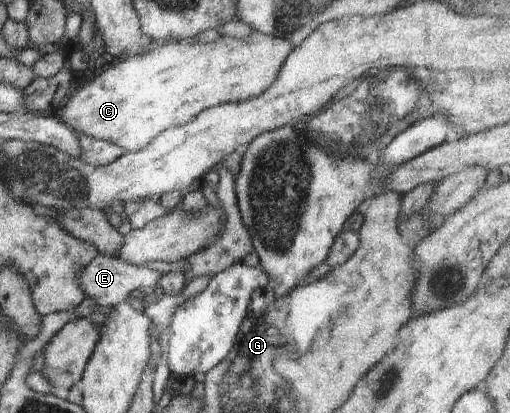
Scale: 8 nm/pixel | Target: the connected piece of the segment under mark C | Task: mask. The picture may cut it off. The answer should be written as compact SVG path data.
M253 31L250 36L243 38L222 35L220 39L207 44L195 39L152 44L145 52L115 60L108 68L98 70L83 86L69 94L58 113L62 114L62 120L74 131L114 143L124 152L136 152L164 129L182 126L194 120L204 109L256 98L274 84L293 48L288 39L265 35L260 31Z

